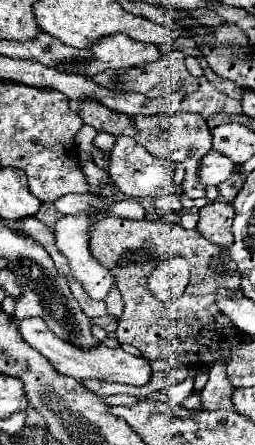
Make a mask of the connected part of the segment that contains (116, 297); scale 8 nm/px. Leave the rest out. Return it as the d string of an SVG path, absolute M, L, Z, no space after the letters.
M115 286L111 288L109 296L105 298L105 304L107 304L107 312L111 316L115 316L115 318L121 316L121 312L123 312L123 298L121 298L121 294L119 294L119 290Z

